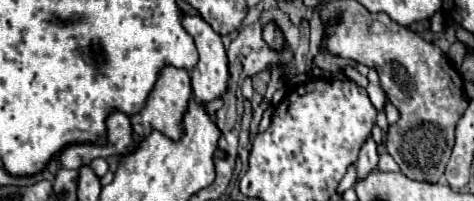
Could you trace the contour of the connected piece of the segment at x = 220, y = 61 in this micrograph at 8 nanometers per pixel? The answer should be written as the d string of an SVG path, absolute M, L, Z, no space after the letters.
M184 17L184 29L194 37L200 61L190 71L194 99L210 103L226 93L228 57L220 35L202 17Z

